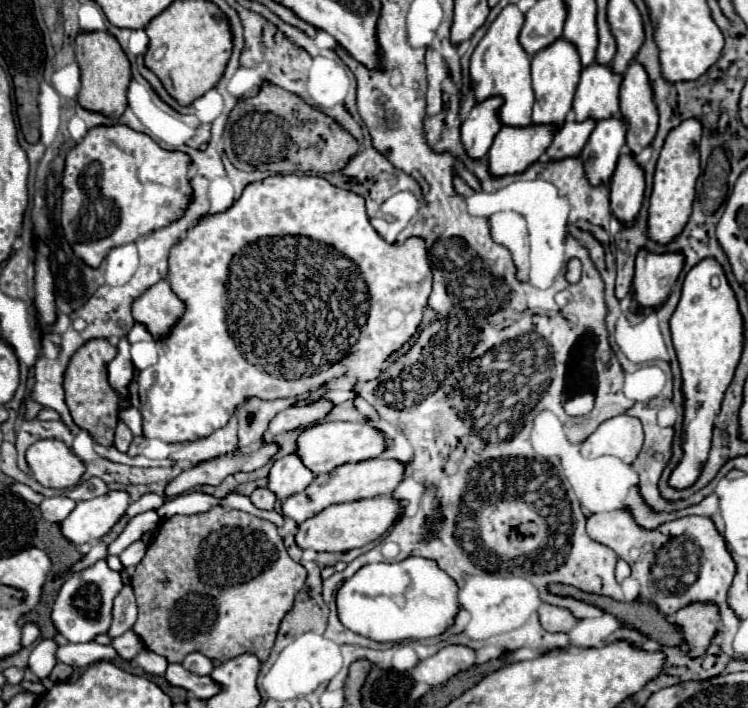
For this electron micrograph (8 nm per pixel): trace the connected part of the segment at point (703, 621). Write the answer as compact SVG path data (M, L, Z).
M695 601L693 605L681 607L675 615L671 615L673 623L683 631L691 657L703 655L709 647L711 639L717 633L719 625L719 607L713 601Z

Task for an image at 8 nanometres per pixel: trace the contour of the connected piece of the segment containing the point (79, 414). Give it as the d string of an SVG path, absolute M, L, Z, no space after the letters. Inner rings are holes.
M93 339L87 341L71 359L67 371L65 371L65 401L71 409L71 415L75 423L83 429L87 429L93 439L101 445L113 445L115 441L115 427L119 417L119 397L111 389L107 381L107 365L117 355L117 347L111 345L107 339Z

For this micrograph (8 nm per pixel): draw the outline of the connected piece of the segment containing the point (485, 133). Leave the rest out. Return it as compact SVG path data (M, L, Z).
M487 97L485 101L475 103L471 113L461 125L461 141L473 159L481 159L487 155L493 137L501 129L501 121L497 121L497 113L501 111L501 97Z

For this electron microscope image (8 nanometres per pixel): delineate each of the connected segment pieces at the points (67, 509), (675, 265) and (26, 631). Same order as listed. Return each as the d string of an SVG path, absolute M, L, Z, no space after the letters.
M57 495L57 497L43 499L43 503L39 507L41 507L41 513L47 521L61 523L75 509L75 503L71 503L71 499L65 495Z
M645 247L639 249L633 277L633 293L639 305L659 307L667 299L683 265L685 255L681 251L653 253Z
M27 623L23 627L23 637L21 637L21 647L29 647L31 643L35 643L35 639L39 637L39 627L33 623Z

